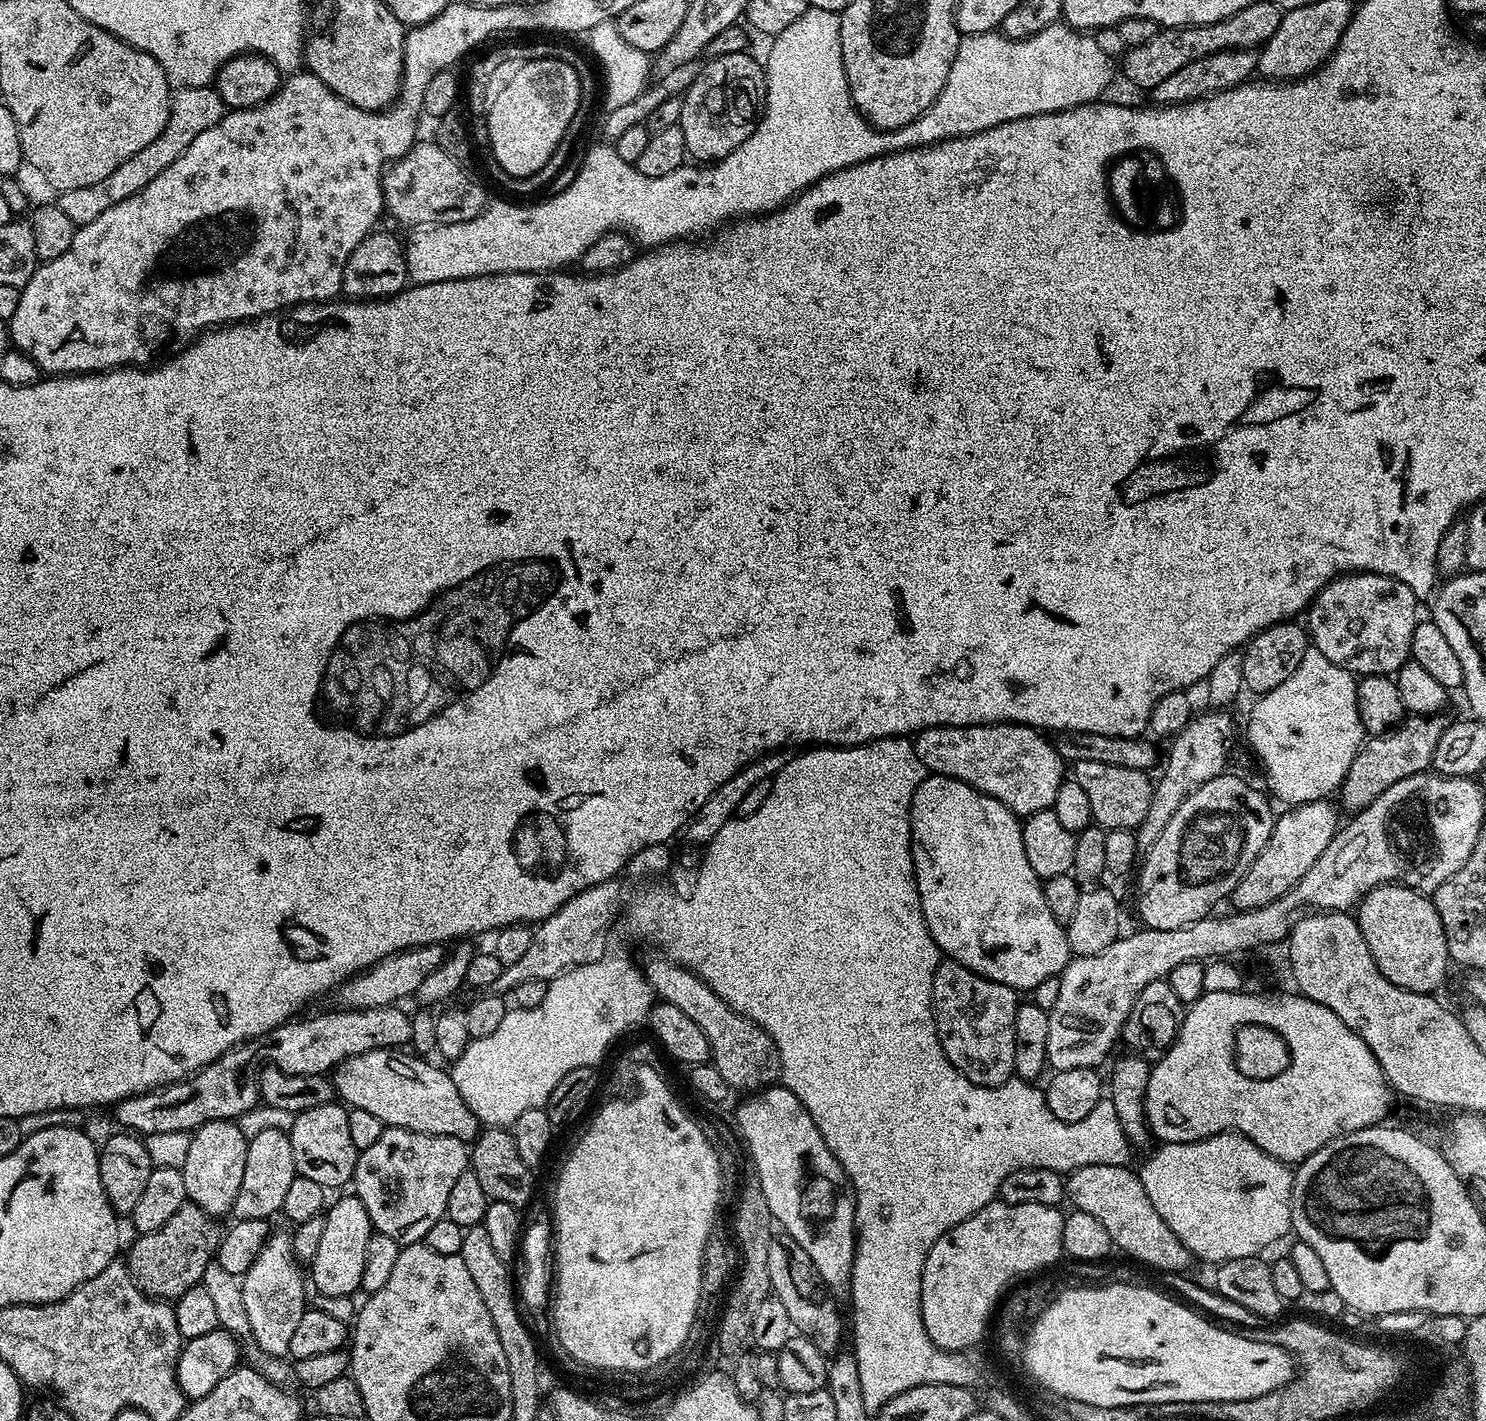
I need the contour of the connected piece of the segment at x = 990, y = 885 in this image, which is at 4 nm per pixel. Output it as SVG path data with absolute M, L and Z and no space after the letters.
M928 774L918 786L918 790L914 790L914 798L910 806L910 826L912 827L912 865L916 875L918 894L922 902L922 914L926 918L929 934L932 935L934 942L947 959L957 960L962 967L969 968L982 978L1002 982L1017 990L1023 990L1023 988L1031 990L1034 986L1038 986L1038 982L1059 976L1064 971L1064 967L1070 959L1068 933L1065 925L1059 924L1054 918L1054 914L1050 914L1050 906L1046 906L1043 883L1034 874L1034 869L1026 858L1026 848L1022 842L1022 824L1016 813L1011 812L1002 802L998 802L998 798L990 798L990 794L982 794L966 782L955 780L949 776Z

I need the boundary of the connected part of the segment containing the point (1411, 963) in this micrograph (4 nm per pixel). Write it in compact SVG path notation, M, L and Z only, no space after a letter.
M1383 884L1370 890L1360 899L1354 915L1362 930L1362 938L1366 938L1366 946L1370 946L1370 954L1378 970L1382 970L1382 974L1390 982L1394 982L1394 986L1425 994L1437 991L1435 988L1443 982L1444 975L1448 972L1450 957L1446 934L1442 930L1442 918L1438 918L1438 910L1425 893L1415 892L1405 884Z

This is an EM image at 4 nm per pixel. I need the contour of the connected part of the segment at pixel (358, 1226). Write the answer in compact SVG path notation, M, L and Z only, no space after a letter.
M347 1194L341 1200L331 1201L330 1207L323 1213L324 1229L322 1238L319 1239L317 1253L310 1258L312 1264L312 1276L310 1272L310 1284L317 1289L319 1295L349 1296L361 1291L362 1266L366 1266L366 1242L370 1242L374 1231L370 1222L370 1214L366 1214L366 1208L355 1194Z

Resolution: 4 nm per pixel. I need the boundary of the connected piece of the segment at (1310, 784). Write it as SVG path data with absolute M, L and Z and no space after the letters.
M1309 647L1308 652L1302 654L1302 662L1298 662L1298 670L1294 670L1282 686L1274 686L1274 690L1255 697L1256 705L1248 712L1248 744L1264 767L1264 776L1268 779L1267 791L1273 797L1276 795L1284 806L1328 800L1331 792L1333 795L1346 778L1350 762L1354 762L1360 745L1366 739L1358 718L1356 682L1357 677L1353 673L1342 666L1334 666L1326 654Z

